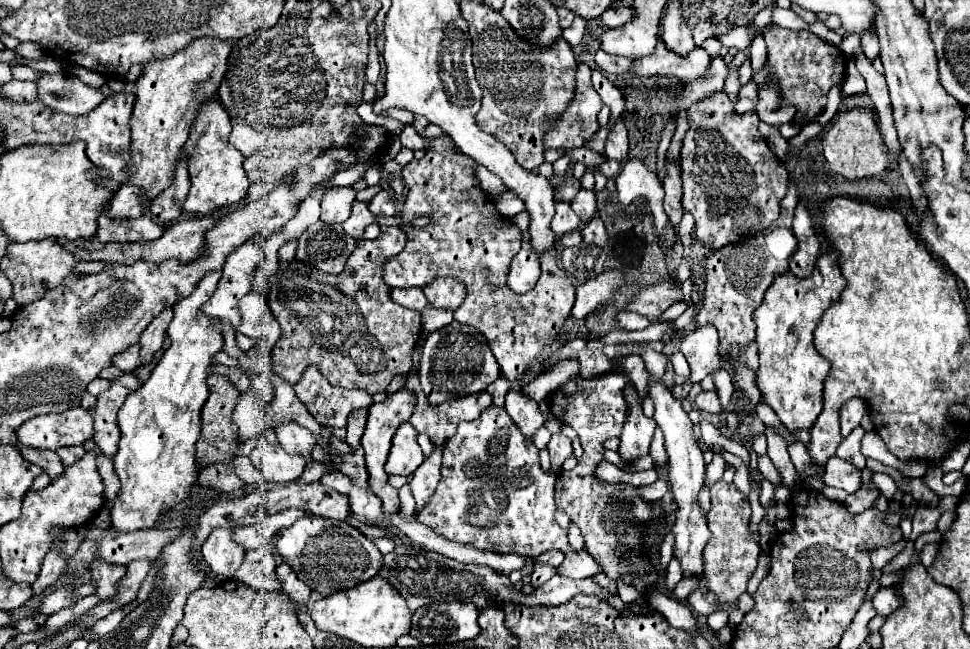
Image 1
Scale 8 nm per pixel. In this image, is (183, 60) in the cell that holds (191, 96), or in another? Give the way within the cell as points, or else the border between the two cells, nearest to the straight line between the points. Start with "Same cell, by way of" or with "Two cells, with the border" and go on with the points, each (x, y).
Same cell, by way of (177, 94), (174, 75)

